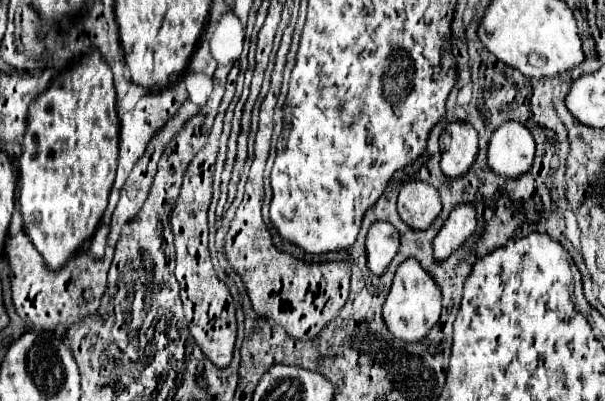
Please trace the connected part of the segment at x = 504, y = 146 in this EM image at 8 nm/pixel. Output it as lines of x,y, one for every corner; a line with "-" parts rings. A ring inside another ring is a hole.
515,121
501,125
491,141
487,163
491,171
507,181
515,181
521,175
529,173
535,157
535,141
531,133

